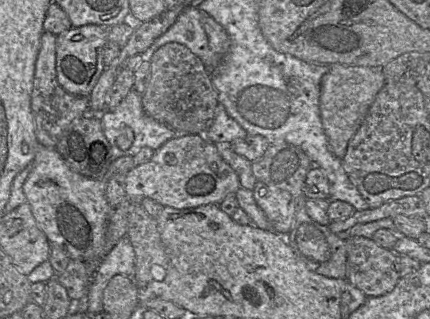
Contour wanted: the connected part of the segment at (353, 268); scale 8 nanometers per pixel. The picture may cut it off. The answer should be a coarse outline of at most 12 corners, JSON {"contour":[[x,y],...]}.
{"contour":[[371,238],[347,240],[346,279],[367,297],[400,278],[397,256]]}

